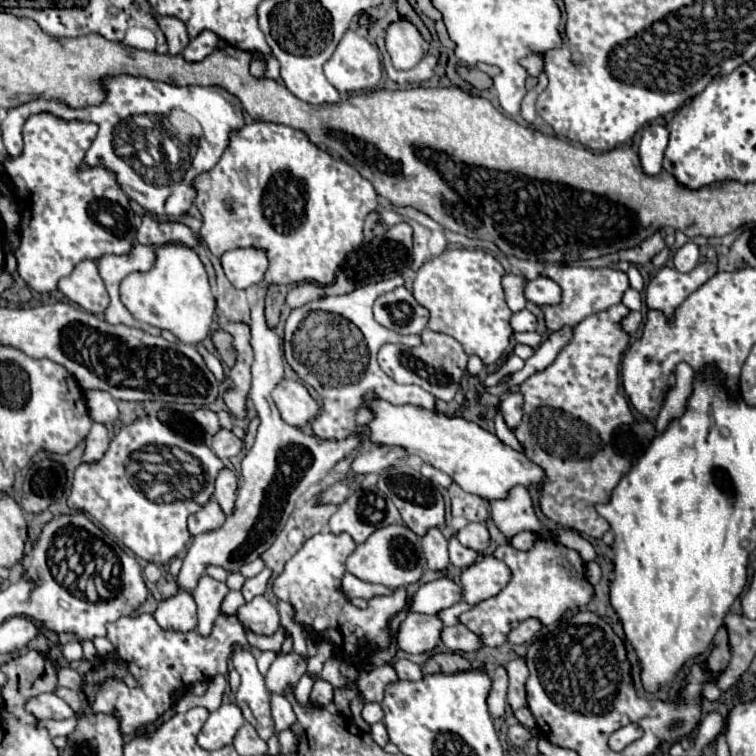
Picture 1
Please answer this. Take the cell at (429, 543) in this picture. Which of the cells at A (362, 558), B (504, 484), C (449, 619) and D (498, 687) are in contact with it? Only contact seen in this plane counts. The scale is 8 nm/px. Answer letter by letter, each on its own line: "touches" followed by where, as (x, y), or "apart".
A: touches (422, 551)
B: apart
C: apart
D: apart

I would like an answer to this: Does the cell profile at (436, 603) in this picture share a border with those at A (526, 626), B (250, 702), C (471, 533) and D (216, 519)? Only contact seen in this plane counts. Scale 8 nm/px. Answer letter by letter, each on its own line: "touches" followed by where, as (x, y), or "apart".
A: apart
B: apart
C: apart
D: apart

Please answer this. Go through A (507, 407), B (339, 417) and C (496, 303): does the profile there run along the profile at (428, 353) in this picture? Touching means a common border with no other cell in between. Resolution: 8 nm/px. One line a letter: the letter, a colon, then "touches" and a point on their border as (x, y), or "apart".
A: apart
B: touches (394, 379)
C: touches (450, 337)

